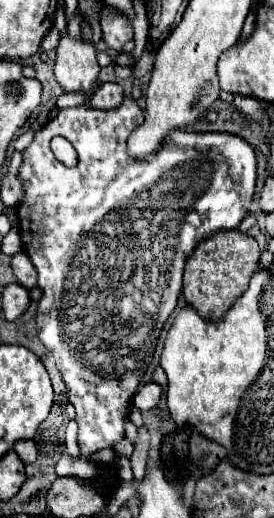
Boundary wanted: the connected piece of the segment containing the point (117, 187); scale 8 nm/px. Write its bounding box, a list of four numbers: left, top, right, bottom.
[18,98,256,460]

